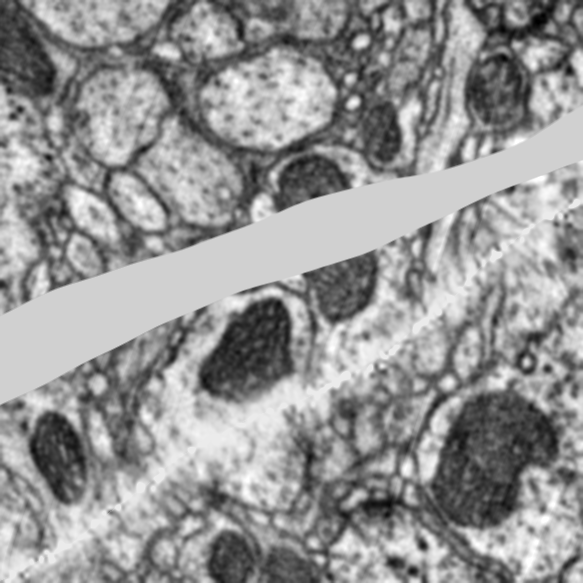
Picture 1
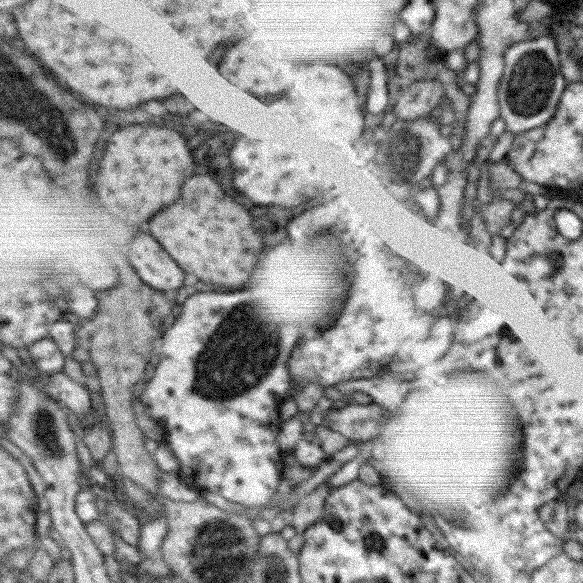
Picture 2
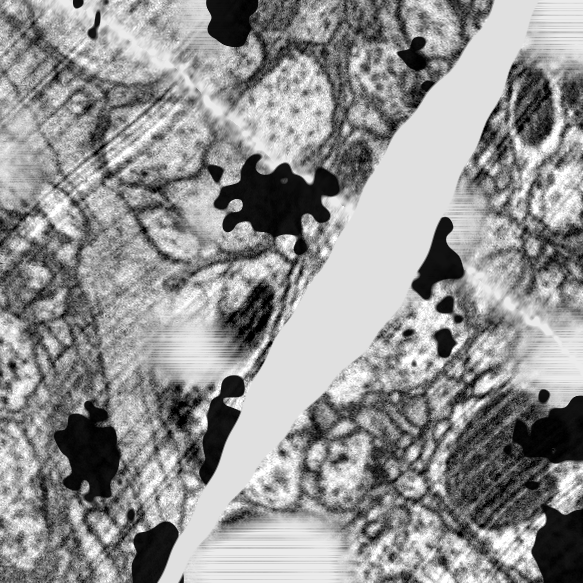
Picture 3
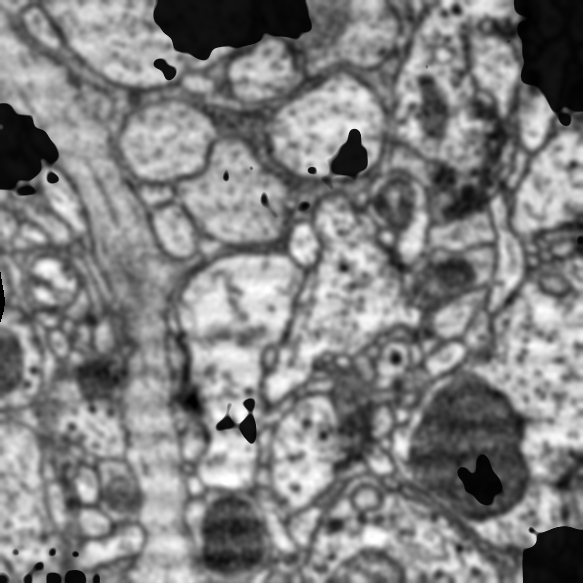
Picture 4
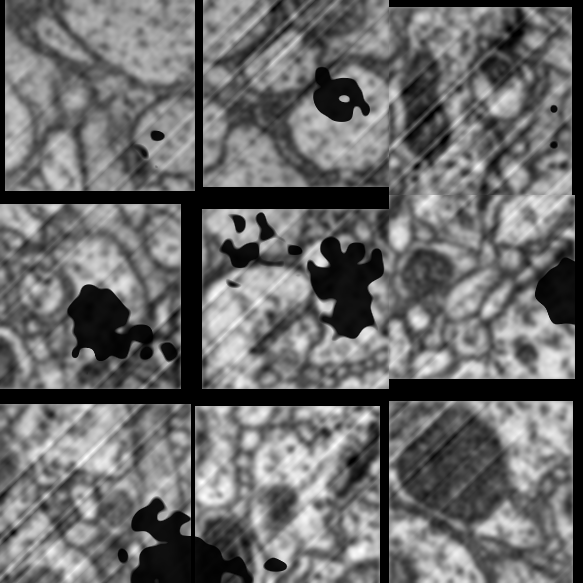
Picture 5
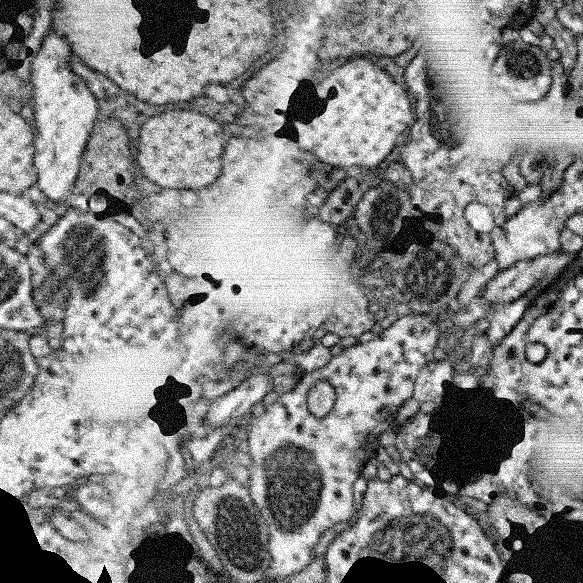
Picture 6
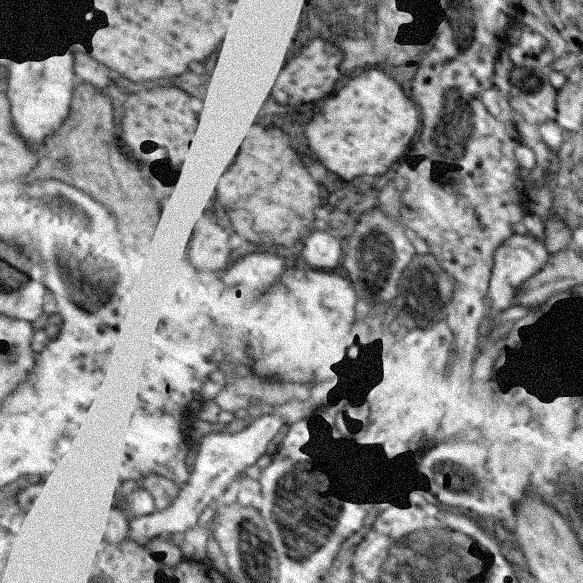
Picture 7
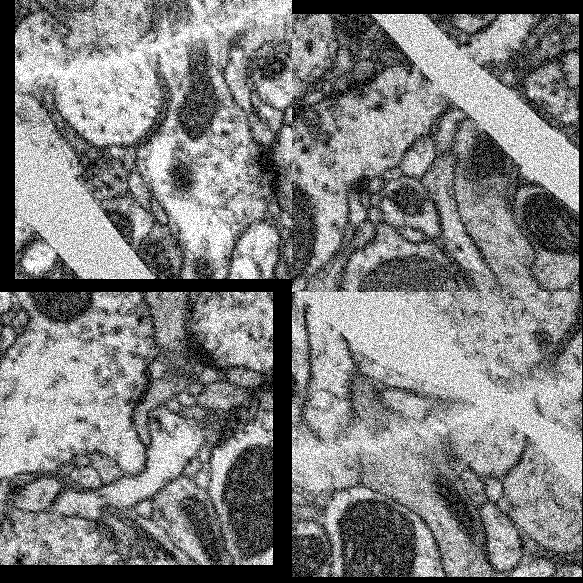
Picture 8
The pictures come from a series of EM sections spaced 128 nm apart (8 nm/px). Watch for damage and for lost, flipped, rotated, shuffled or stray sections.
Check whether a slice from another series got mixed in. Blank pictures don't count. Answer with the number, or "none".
none

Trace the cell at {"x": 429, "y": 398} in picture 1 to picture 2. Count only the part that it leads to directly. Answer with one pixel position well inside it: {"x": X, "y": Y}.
{"x": 362, "y": 423}

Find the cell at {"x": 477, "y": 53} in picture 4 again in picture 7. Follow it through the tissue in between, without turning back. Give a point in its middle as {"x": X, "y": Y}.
{"x": 531, "y": 94}

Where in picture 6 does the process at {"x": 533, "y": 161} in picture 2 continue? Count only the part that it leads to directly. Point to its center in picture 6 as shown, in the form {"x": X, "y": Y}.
{"x": 534, "y": 233}

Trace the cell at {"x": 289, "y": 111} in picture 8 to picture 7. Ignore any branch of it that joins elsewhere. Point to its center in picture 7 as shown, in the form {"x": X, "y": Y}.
{"x": 572, "y": 100}

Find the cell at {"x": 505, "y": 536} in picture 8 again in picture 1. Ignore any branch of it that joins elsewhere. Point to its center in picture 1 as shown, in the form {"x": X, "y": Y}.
{"x": 140, "y": 208}

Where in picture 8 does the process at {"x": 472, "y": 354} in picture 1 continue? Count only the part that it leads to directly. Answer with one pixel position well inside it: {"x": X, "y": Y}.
{"x": 422, "y": 155}

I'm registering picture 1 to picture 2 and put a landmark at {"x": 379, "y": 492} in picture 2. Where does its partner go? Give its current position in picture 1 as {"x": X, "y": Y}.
{"x": 399, "y": 514}

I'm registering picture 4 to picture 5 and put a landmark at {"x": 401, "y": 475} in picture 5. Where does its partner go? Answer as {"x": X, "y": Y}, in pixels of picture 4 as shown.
{"x": 412, "y": 463}

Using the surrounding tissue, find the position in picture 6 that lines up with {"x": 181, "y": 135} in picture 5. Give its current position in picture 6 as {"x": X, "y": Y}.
{"x": 172, "y": 150}

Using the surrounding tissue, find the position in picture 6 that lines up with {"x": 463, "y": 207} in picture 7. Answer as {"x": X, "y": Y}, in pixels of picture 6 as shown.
{"x": 464, "y": 196}

